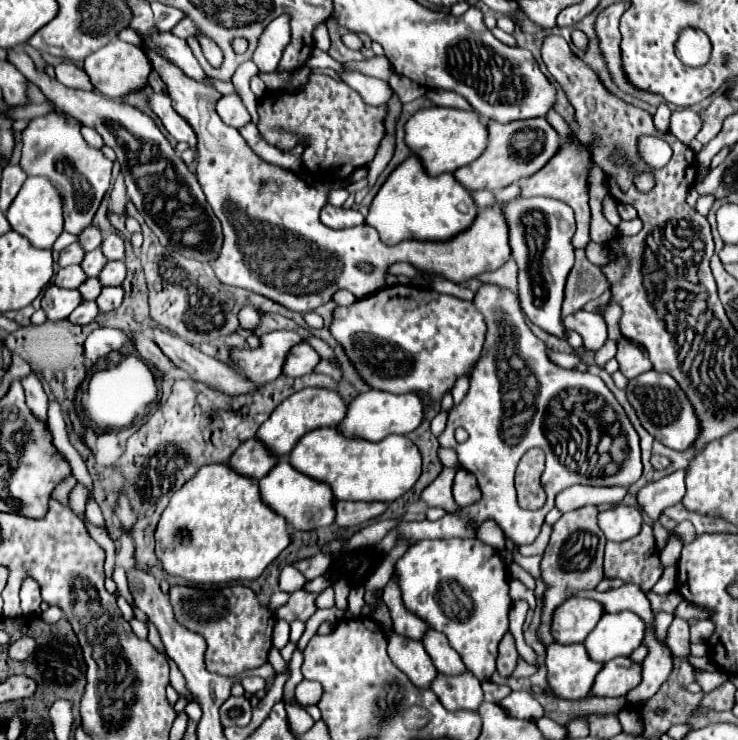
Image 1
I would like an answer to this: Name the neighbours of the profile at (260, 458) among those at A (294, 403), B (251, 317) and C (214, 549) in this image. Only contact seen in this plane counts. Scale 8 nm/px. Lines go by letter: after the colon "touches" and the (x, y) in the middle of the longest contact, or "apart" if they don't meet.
A: touches (268, 447)
B: apart
C: touches (242, 473)

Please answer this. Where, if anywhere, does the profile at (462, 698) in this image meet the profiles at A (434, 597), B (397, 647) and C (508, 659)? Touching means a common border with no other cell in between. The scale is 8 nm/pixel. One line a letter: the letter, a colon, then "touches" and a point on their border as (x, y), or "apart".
A: touches (475, 677)
B: touches (433, 680)
C: apart

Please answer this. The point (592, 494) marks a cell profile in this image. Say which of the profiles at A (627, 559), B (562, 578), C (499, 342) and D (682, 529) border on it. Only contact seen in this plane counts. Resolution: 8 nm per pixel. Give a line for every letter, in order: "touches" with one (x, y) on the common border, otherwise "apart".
A: apart
B: touches (582, 507)
C: touches (587, 485)
D: apart

